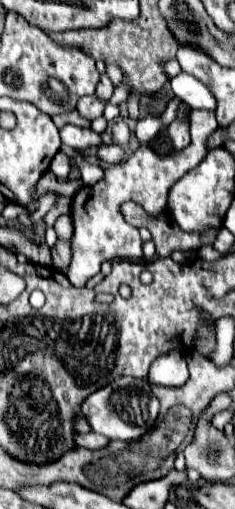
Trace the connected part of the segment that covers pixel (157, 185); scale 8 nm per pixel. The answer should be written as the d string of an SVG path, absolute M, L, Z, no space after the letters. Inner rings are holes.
M195 109L190 115L191 143L189 147L181 151L173 151L173 157L157 157L147 147L139 147L129 159L117 163L117 165L107 165L103 171L103 179L97 181L91 187L81 187L77 195L71 201L71 219L73 219L73 257L67 269L67 277L73 285L83 287L87 279L99 273L99 267L103 261L111 259L129 259L129 261L139 261L143 259L143 239L139 231L127 231L127 223L123 221L119 213L119 205L123 201L135 201L139 203L147 213L157 215L165 211L167 205L167 191L169 187L183 177L189 169L193 169L197 163L201 163L207 155L207 139L209 135L217 129L215 113L213 111L203 111Z

